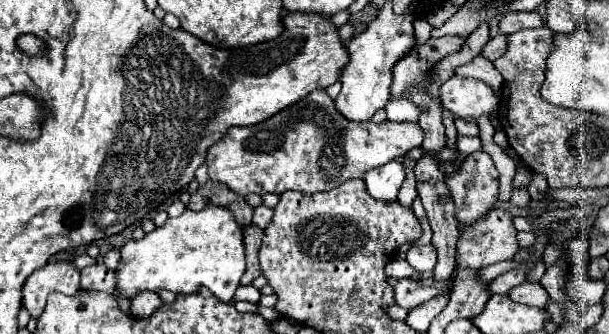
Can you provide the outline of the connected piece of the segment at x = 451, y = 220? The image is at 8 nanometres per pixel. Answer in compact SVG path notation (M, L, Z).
M423 156L421 160L417 160L415 178L417 178L419 198L427 210L427 218L429 218L431 228L433 228L433 246L437 250L437 264L433 270L433 280L447 284L453 276L453 270L455 270L455 242L459 238L457 220L453 216L453 212L455 212L453 198L451 198L449 188L445 186L445 174L439 170L439 164L431 156Z

